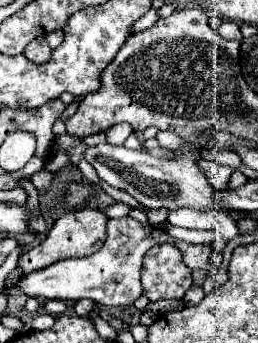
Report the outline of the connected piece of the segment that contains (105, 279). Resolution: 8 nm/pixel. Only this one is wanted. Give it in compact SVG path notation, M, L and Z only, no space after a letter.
M133 217L109 219L107 221L107 239L101 251L81 257L81 259L65 259L45 267L43 271L33 271L27 279L19 281L19 289L29 297L39 299L61 299L61 301L77 301L77 299L91 299L95 303L107 307L131 307L133 301L143 293L141 291L141 265L145 253L159 243L173 243L183 253L183 261L191 271L205 271L207 275L213 273L213 245L193 245L179 239L173 239L167 231L161 231L153 225L143 225Z

